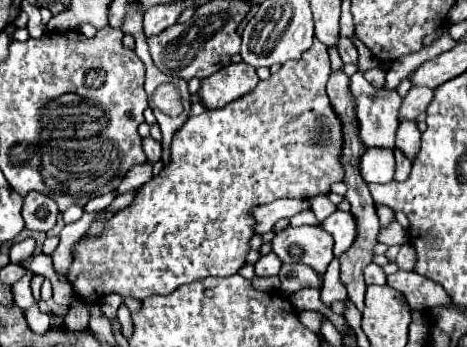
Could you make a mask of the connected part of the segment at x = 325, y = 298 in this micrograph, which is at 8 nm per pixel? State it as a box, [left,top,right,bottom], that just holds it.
[321,257,347,305]

